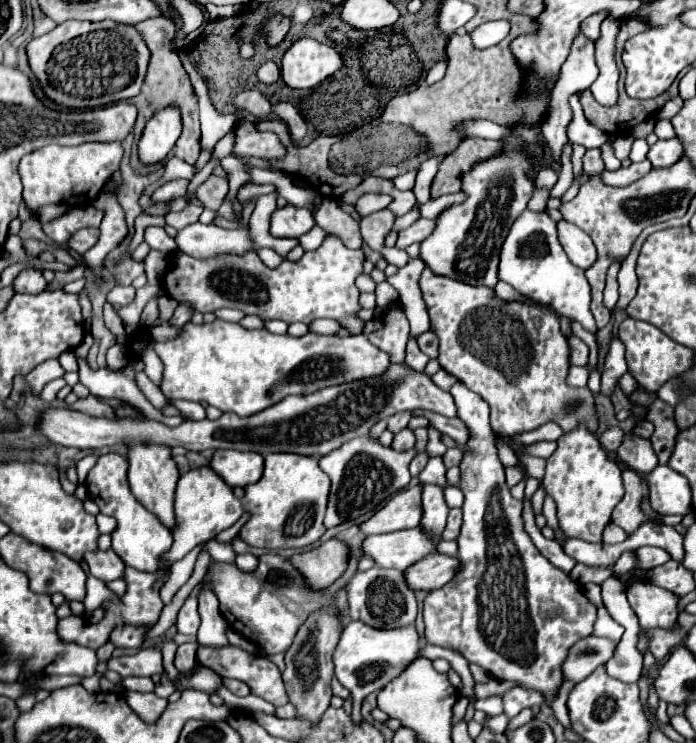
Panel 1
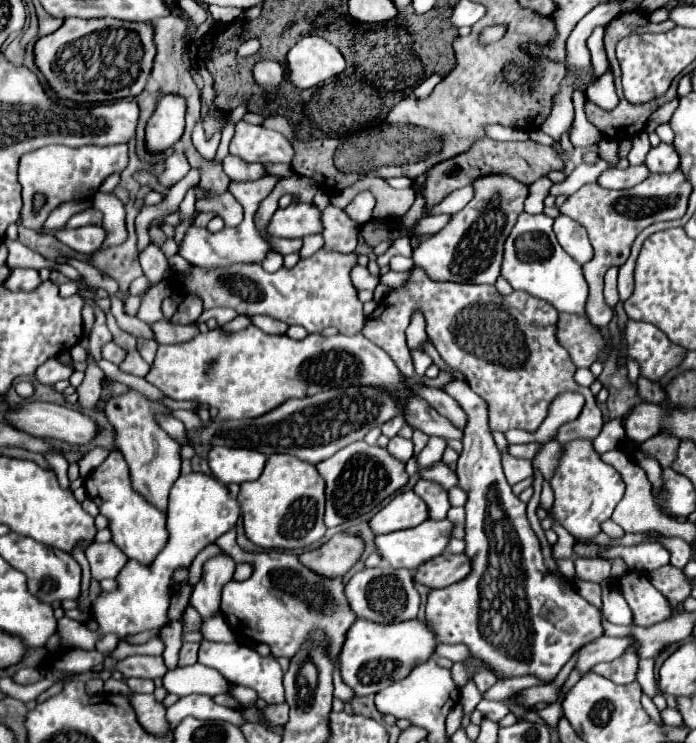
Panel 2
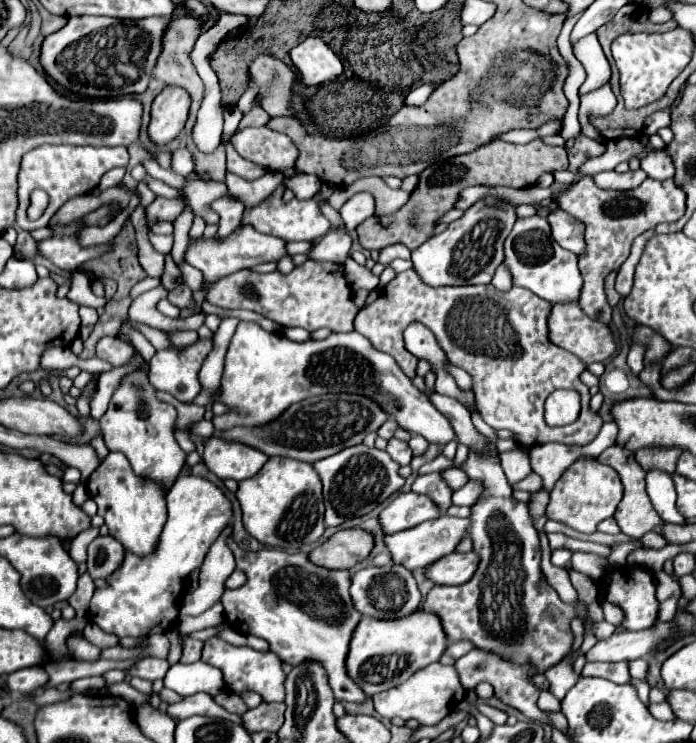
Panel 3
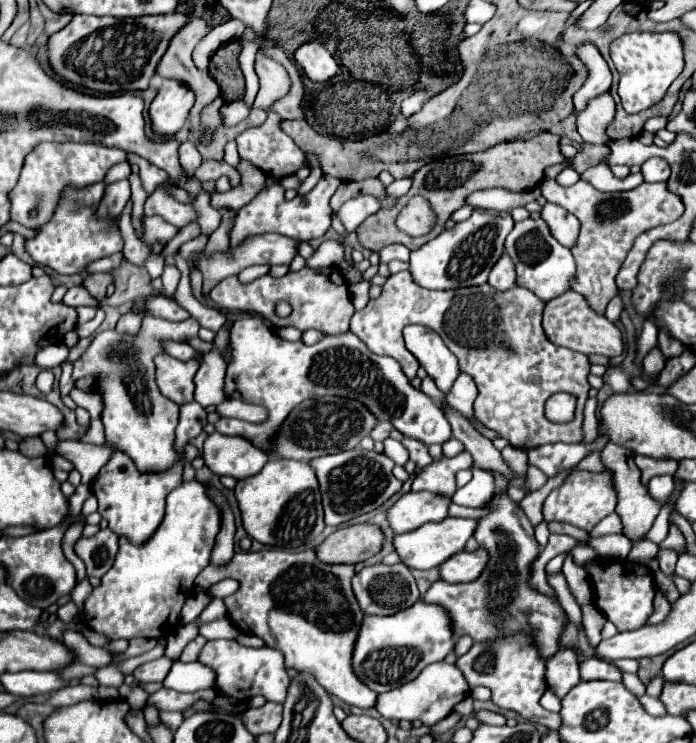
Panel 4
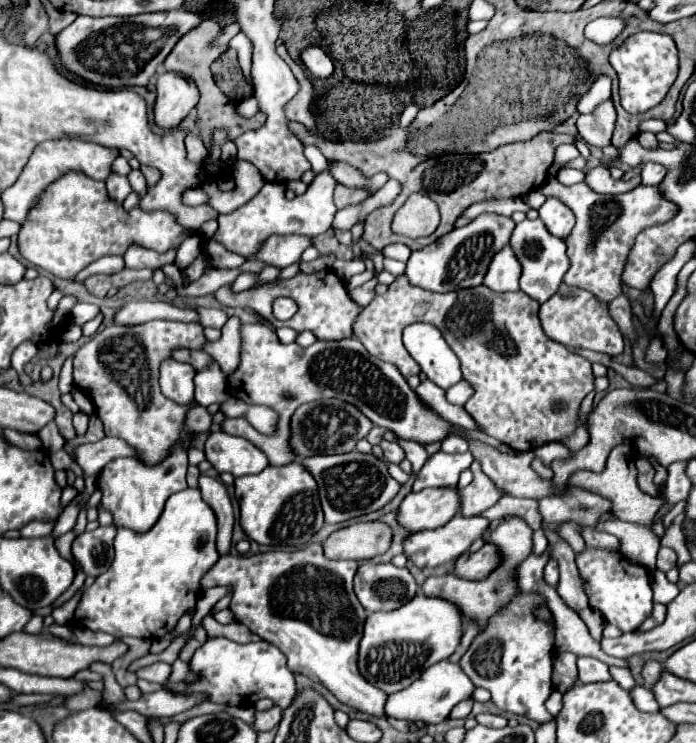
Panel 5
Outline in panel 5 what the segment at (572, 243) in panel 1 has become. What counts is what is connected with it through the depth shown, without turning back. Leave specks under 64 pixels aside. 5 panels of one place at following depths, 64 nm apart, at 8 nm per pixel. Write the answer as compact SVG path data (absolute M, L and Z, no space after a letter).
M548 198L548 200L542 204L542 208L538 210L538 214L540 214L540 220L546 224L548 232L554 234L554 236L560 238L560 240L566 240L566 238L570 236L574 224L576 224L572 210L566 208L566 206L564 206L560 200L556 200L556 198Z

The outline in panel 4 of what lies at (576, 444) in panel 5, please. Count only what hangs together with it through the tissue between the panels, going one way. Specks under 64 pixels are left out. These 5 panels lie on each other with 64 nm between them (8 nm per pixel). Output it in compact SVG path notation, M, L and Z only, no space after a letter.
M597 397L588 398L584 409L583 434L582 443L587 444L594 441L598 436L598 420L596 418Z

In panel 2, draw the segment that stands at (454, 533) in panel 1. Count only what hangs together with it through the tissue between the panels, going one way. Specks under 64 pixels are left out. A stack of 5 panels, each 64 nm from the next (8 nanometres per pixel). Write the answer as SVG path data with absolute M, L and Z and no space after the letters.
M451 507L447 513L447 519L454 524L452 531L453 538L464 538L465 531L461 531L461 524L465 522L464 507Z

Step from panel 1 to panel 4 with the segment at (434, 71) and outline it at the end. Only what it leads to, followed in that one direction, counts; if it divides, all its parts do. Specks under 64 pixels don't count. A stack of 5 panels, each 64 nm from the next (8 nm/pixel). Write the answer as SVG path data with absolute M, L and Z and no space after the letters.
M418 90L418 92L414 92L412 96L408 96L408 98L402 102L402 112L404 112L404 114L418 112L418 110L422 108L424 100L426 100L426 92L424 92L424 90Z

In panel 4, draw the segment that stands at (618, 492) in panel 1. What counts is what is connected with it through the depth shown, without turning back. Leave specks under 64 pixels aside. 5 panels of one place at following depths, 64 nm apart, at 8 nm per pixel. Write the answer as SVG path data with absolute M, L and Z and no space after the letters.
M572 470L562 488L556 488L550 492L550 496L544 502L544 520L552 522L568 522L576 528L582 528L586 532L592 532L592 528L606 518L608 514L612 514L616 508L616 488L612 488L612 474L610 472L580 472L580 470Z

